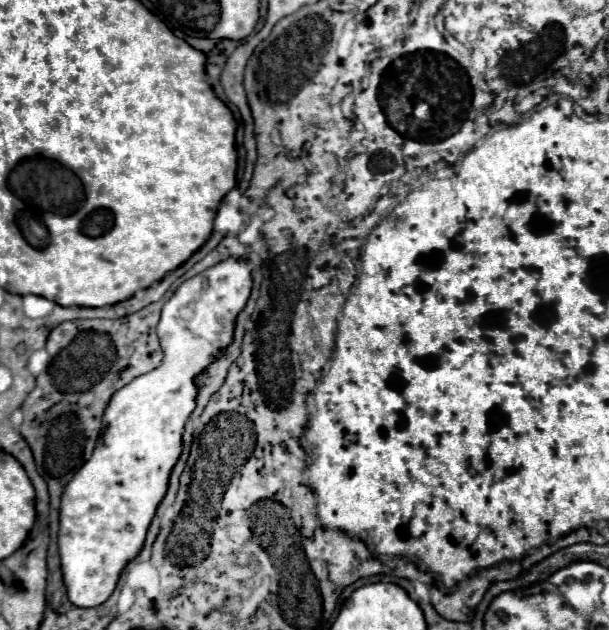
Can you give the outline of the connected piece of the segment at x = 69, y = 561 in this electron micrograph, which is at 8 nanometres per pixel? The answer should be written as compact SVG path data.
M228 258L226 262L220 262L182 282L174 296L162 306L162 316L158 322L158 338L164 350L164 362L156 370L134 378L130 384L114 392L104 412L104 430L96 442L94 454L66 484L60 502L58 550L68 600L74 606L92 608L106 602L116 588L122 568L140 552L150 520L166 494L170 472L182 452L182 430L194 410L194 378L210 364L214 354L226 348L232 340L234 320L244 308L250 290L250 264L234 258Z

